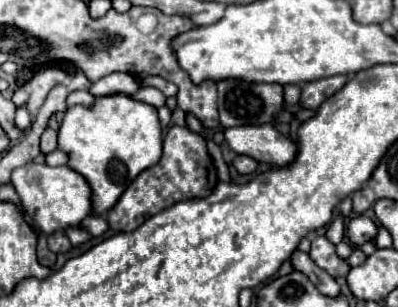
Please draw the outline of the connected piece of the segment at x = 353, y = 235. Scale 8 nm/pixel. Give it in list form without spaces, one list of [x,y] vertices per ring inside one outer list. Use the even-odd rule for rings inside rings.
[[[366,215],[354,217],[354,219],[350,221],[350,225],[348,225],[348,239],[350,239],[350,243],[356,245],[356,247],[364,245],[366,241],[374,241],[376,233],[378,233],[378,227],[376,227],[374,221],[368,219]]]

